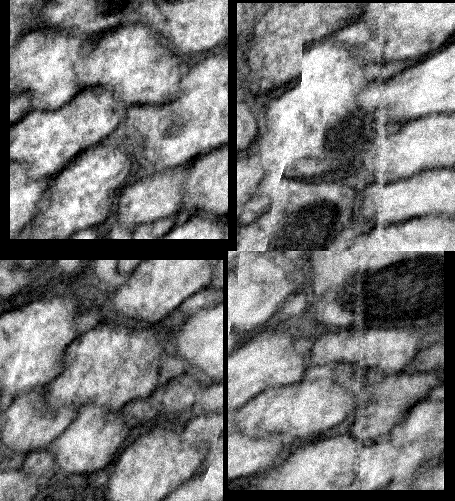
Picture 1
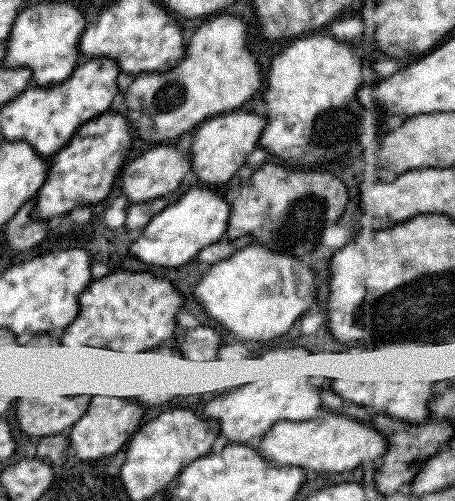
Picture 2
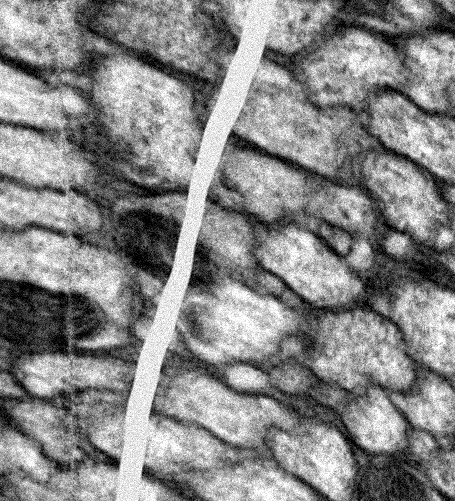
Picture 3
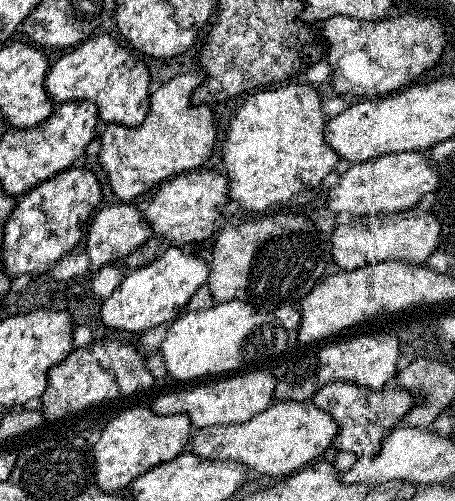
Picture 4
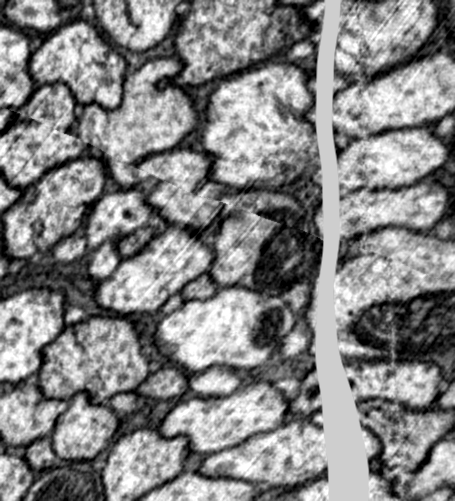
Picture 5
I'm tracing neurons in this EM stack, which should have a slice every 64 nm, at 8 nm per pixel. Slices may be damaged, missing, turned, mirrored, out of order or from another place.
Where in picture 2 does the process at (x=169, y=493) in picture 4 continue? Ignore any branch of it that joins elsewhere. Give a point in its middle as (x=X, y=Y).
(x=237, y=481)

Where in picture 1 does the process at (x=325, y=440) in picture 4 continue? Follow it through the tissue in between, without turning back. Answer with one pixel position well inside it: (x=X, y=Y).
(x=300, y=410)

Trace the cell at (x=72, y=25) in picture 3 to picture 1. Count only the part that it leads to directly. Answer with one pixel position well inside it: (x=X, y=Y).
(x=408, y=22)

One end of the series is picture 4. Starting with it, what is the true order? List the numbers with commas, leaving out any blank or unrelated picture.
4, 5, 3, 1, 2

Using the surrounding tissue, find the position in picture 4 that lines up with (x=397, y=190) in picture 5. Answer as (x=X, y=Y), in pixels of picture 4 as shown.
(x=401, y=214)

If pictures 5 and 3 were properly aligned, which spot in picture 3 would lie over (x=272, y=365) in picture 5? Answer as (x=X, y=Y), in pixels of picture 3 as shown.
(x=192, y=362)

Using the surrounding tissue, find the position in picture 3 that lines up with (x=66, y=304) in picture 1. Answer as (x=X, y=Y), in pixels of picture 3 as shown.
(x=398, y=283)

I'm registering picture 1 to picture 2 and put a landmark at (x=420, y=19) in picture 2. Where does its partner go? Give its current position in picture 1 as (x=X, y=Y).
(x=432, y=16)

